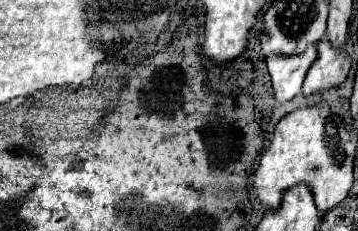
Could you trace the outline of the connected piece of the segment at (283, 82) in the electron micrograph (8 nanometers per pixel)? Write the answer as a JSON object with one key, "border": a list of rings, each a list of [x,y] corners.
{"border":[[[312,44],[302,56],[270,56],[266,60],[268,72],[272,76],[274,98],[278,102],[288,102],[300,94],[304,76],[318,56],[316,46]]]}

